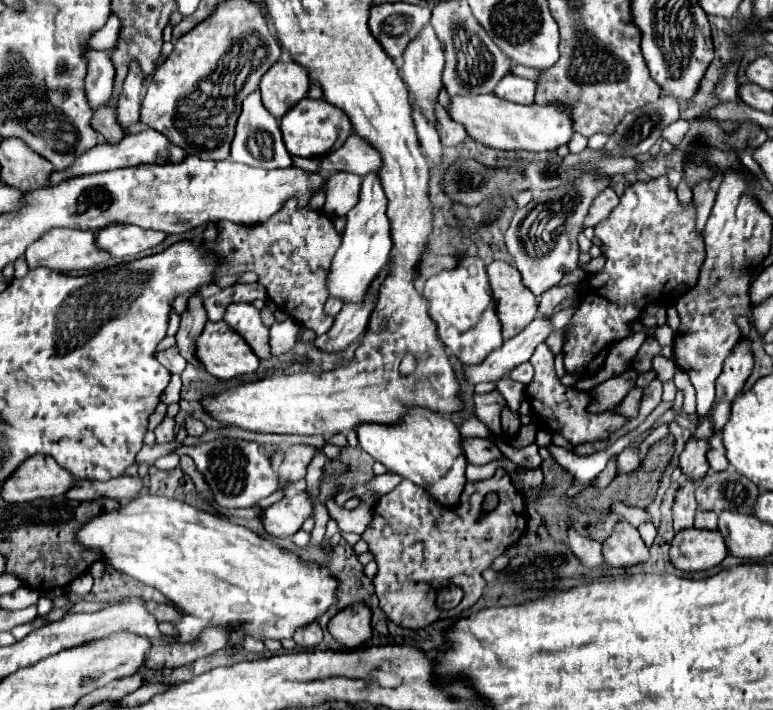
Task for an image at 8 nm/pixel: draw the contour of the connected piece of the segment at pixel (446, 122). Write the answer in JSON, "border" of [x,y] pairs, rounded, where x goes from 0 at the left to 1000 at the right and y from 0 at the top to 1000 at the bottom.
{"border":[[[564,144],[561,161],[564,163],[564,177],[567,177],[567,189],[569,189],[572,206],[590,206],[590,203],[595,203],[603,194],[600,177],[592,175],[592,172],[587,172],[580,163],[580,158],[569,149],[568,144]]]}

